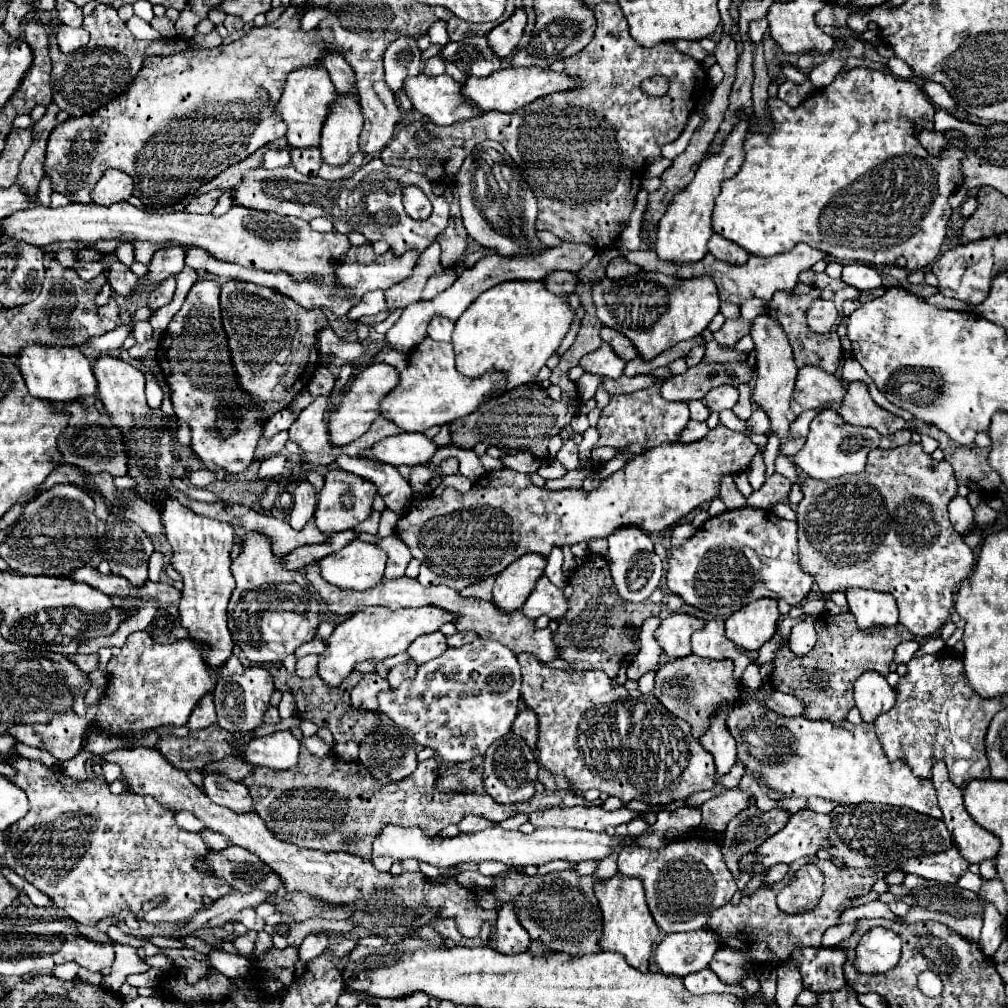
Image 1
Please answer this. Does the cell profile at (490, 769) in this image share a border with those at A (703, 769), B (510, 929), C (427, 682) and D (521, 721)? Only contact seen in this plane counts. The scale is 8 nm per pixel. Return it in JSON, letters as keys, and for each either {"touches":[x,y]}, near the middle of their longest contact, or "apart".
{"A":{"touches":[536,758]},"B":"apart","C":{"touches":[494,742]},"D":{"touches":[523,740]}}

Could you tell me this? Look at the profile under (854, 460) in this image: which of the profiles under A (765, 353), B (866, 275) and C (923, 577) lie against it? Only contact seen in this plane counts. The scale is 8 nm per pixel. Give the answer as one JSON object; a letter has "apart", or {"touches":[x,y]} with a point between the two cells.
{"A":{"touches":[801,447]},"B":"apart","C":{"touches":[844,474]}}

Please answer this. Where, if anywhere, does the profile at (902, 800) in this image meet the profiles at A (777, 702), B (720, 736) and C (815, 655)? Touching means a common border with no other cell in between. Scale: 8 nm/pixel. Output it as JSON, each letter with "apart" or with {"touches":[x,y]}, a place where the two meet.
{"A":{"touches":[779,713]},"B":{"touches":[731,735]},"C":{"touches":[824,719]}}

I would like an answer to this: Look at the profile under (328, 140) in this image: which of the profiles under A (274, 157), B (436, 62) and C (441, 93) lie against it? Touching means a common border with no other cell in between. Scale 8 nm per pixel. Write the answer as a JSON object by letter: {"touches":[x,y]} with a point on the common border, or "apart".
{"A":"apart","B":"apart","C":"apart"}

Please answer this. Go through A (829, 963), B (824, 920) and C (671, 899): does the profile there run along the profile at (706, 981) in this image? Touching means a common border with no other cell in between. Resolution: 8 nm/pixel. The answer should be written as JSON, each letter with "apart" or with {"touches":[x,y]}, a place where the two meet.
{"A":"apart","B":"apart","C":"apart"}

